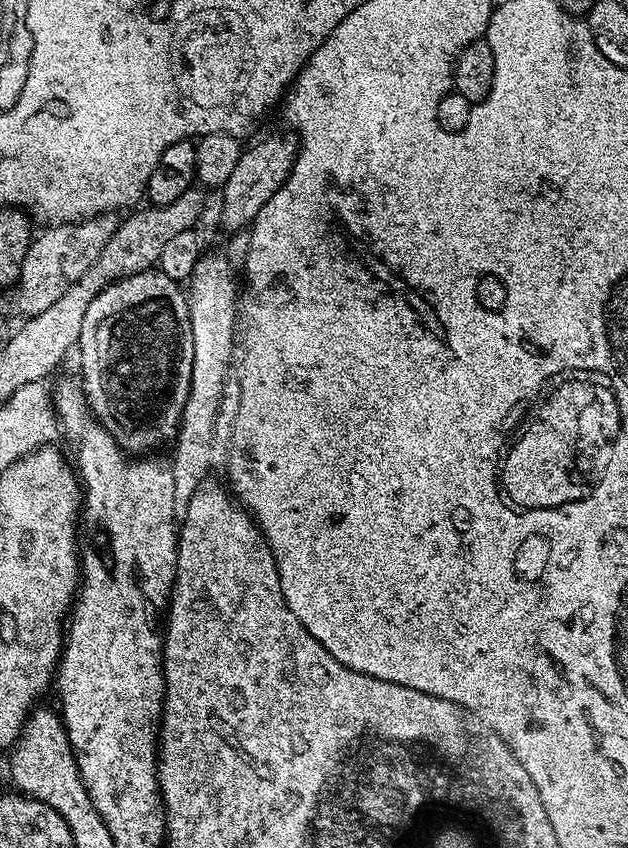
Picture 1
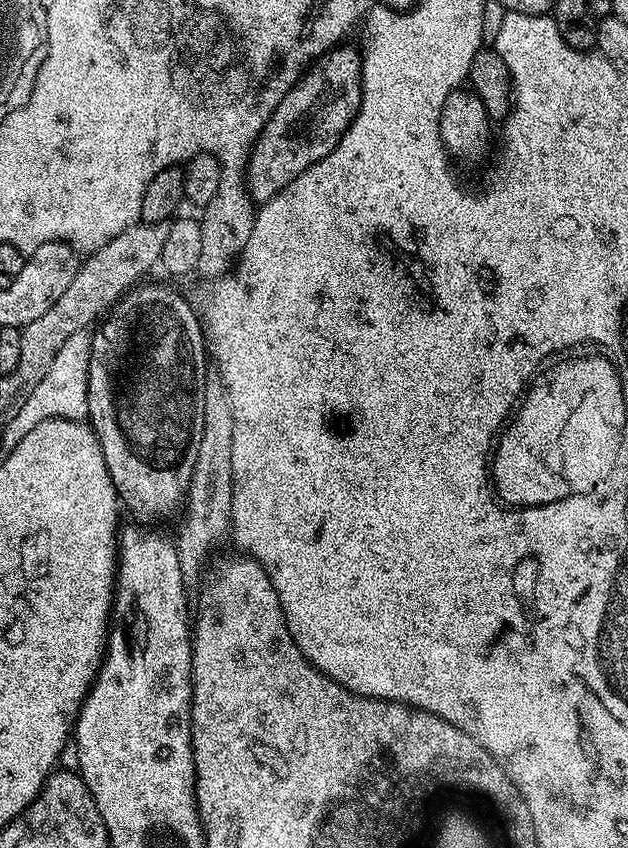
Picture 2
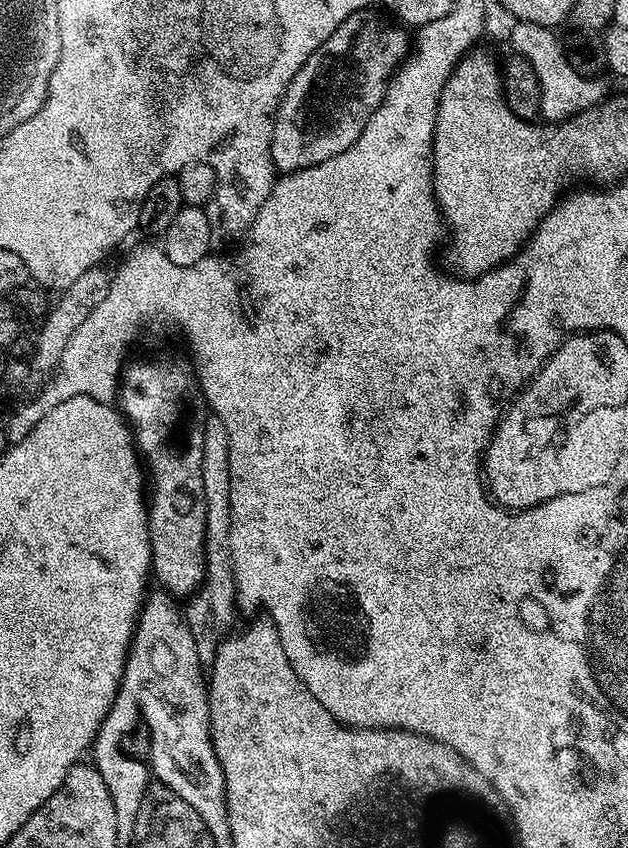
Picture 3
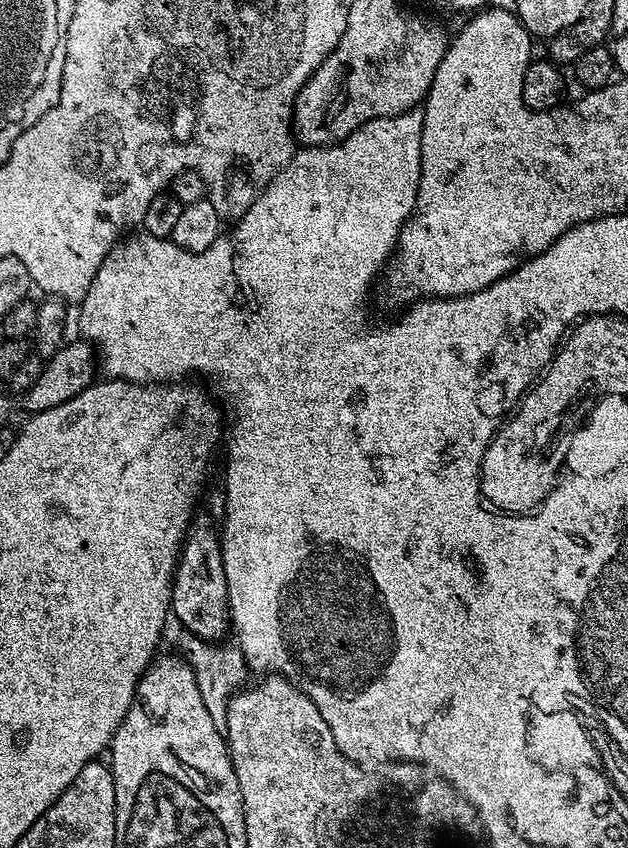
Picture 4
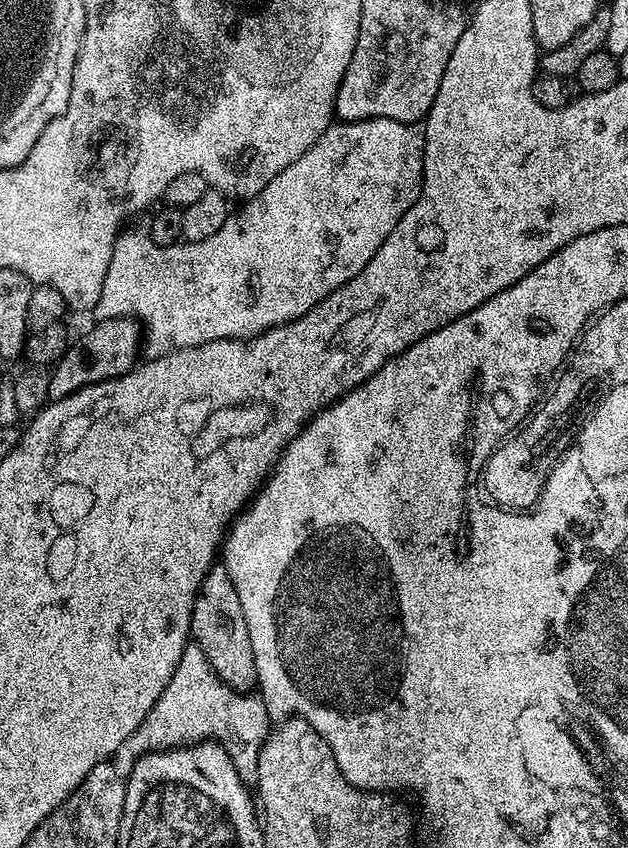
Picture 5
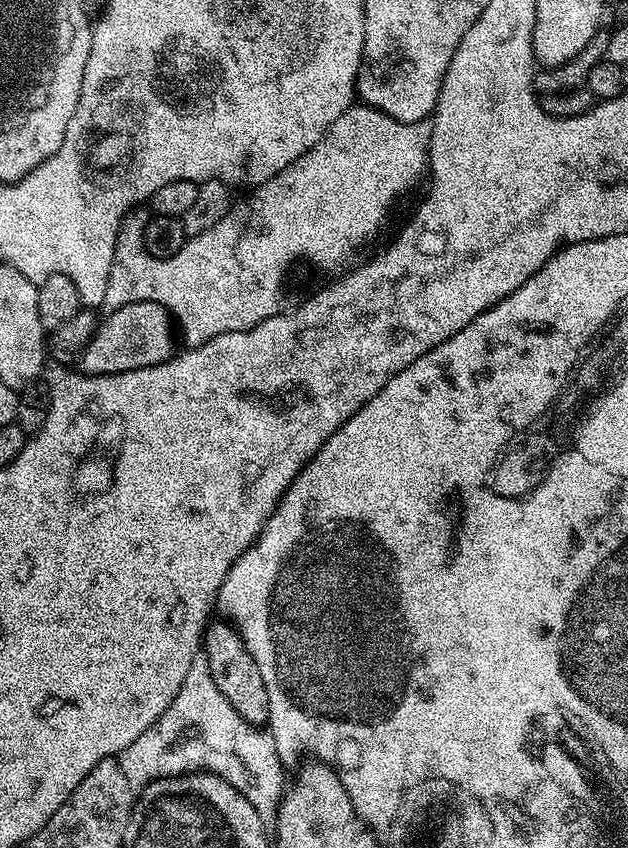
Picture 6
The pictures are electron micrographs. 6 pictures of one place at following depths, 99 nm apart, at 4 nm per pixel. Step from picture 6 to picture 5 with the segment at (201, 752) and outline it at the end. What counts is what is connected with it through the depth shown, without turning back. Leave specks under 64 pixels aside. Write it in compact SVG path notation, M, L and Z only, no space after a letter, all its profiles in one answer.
M195 646L184 649L182 658L178 658L178 666L166 686L166 690L158 698L158 702L150 710L150 714L134 730L126 742L116 752L114 763L121 774L127 774L136 764L136 757L145 752L166 748L182 748L186 744L198 744L201 740L211 740L224 747L226 754L234 762L240 779L248 782L256 775L256 763L260 746L270 731L268 708L259 695L236 692L226 682L214 674L206 654Z

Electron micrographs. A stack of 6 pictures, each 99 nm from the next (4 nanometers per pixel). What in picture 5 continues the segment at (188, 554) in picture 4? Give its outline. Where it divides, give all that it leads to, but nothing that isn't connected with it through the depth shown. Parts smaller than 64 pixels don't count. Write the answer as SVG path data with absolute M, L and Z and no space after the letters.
M213 563L196 591L190 636L195 647L206 654L214 674L218 674L218 678L226 682L226 686L236 692L246 693L251 693L257 687L256 663L254 650L250 646L250 634L246 630L246 614L242 614L238 590L234 590L234 582L230 582L230 574L224 569L223 563Z

